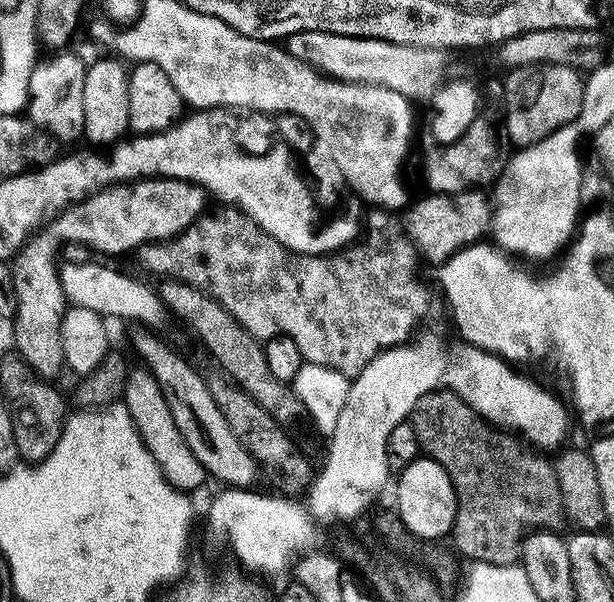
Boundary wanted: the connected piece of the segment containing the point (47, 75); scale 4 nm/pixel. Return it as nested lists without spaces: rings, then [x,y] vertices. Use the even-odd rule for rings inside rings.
[[[72,49],[41,58],[30,76],[27,118],[58,141],[81,138],[86,125],[85,86],[88,68]]]

